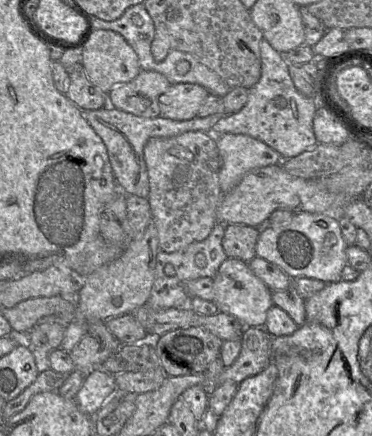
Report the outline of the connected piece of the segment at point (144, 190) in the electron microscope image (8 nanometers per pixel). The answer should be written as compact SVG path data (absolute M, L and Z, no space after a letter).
M80 109L94 131L103 140L112 166L113 174L119 189L126 195L136 195L147 198L149 194L149 178L144 159L144 147L149 139L160 137L170 138L188 131L210 132L217 117L195 117L190 120L176 121L158 116L157 118L142 118L118 109Z

